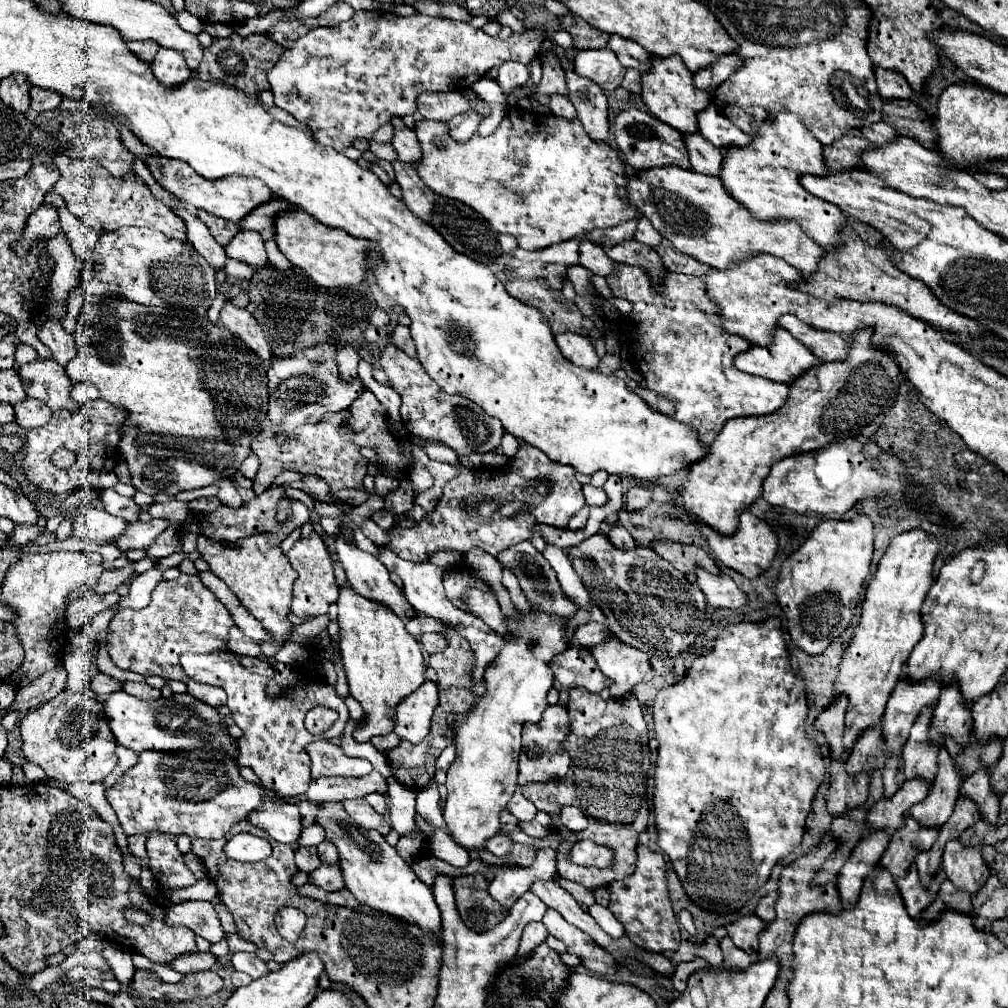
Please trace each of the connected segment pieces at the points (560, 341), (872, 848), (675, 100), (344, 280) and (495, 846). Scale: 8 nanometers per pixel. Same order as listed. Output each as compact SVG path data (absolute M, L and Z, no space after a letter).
M564 332L564 334L558 334L554 336L562 356L566 360L570 360L572 364L576 366L582 366L582 368L598 368L598 356L596 356L596 350L594 346L590 344L590 340L578 332Z
M876 830L864 836L852 852L852 860L862 860L866 864L878 864L882 852L888 848L890 834L886 830Z
M650 56L650 68L642 74L642 100L648 110L662 122L680 132L696 132L696 114L710 104L710 96L692 84L692 72L684 66L680 56Z
M300 208L294 210L284 210L278 212L274 218L274 240L280 248L280 252L298 268L308 272L308 276L324 288L334 288L334 286L352 286L364 280L366 272L366 254L374 244L370 240L354 238L348 232L342 232L340 228L330 228L314 216L302 212Z
M500 832L500 834L496 834L496 836L490 838L488 850L490 850L492 854L496 854L498 858L504 858L504 856L508 856L508 854L512 852L512 846L514 846L514 840L512 840L508 834Z

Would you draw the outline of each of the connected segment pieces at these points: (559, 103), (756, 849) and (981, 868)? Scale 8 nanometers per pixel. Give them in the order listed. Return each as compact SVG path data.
M552 94L550 96L550 108L552 113L557 116L566 116L566 118L576 118L576 112L574 112L574 106L562 94Z
M766 618L766 622L738 622L738 624L726 624L718 630L718 636L714 638L712 650L706 650L706 654L700 654L694 658L692 666L688 668L682 682L676 682L672 686L662 688L656 694L654 706L654 736L660 742L658 746L658 762L656 762L656 774L654 774L654 816L656 816L656 828L658 828L658 846L662 852L666 852L674 864L674 870L678 878L684 884L686 894L700 902L702 898L712 900L716 904L730 906L732 910L738 910L744 906L750 896L768 880L770 870L778 860L788 856L802 840L804 828L806 828L806 816L810 812L812 798L818 790L818 786L824 780L826 770L830 768L830 756L826 756L820 748L820 744L806 734L806 718L808 718L808 698L804 688L804 678L796 674L790 666L786 642L782 636L780 618Z
M958 838L948 840L942 868L946 868L946 876L958 888L970 894L976 894L982 888L982 880L990 876L990 866L982 858L982 846L962 846Z

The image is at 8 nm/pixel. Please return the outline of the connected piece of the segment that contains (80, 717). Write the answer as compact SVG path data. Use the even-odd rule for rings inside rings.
M90 688L84 692L60 692L54 700L48 700L40 708L28 712L20 724L24 754L28 762L38 764L50 780L76 784L76 782L102 782L118 764L114 754L116 740L106 728L102 716L102 698Z

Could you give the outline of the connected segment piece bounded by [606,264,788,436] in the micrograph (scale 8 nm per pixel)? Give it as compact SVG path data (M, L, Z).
M618 264L618 268L606 276L606 282L612 290L612 298L608 300L628 300L632 304L632 312L628 316L622 316L614 307L607 321L618 325L621 329L636 330L638 334L630 338L628 350L632 356L636 356L636 368L642 372L646 386L654 390L656 394L672 400L676 404L674 420L688 424L692 430L696 430L700 436L704 434L718 434L726 420L736 416L764 416L774 410L778 410L788 396L788 384L766 380L762 376L752 376L746 372L740 372L732 366L732 360L738 352L744 352L750 348L748 340L742 340L742 336L728 334L724 328L718 328L718 308L706 300L706 284L698 276L690 274L676 274L666 270L658 286L652 282L648 270L640 266L626 266Z

